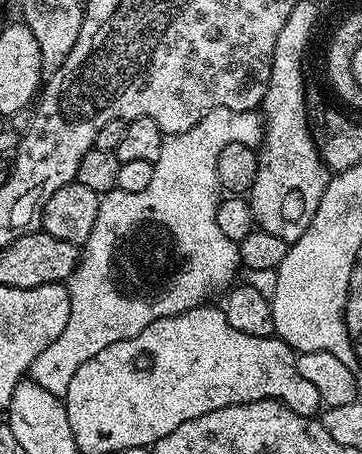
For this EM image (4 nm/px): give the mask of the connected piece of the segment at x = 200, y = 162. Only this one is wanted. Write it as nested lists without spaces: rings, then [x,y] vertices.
[[[216,108],[212,112],[208,112],[202,120],[194,124],[193,128],[187,129],[186,132],[165,135],[162,149],[158,154],[158,160],[152,165],[154,173],[150,180],[150,188],[146,188],[143,192],[122,192],[115,189],[100,195],[98,220],[94,220],[94,232],[89,236],[88,241],[83,243],[80,263],[77,264],[76,271],[66,283],[70,292],[70,320],[66,320],[66,328],[62,332],[62,336],[58,336],[58,339],[54,340],[54,343],[50,344],[32,362],[28,373],[31,381],[38,383],[40,387],[46,388],[47,391],[52,391],[55,395],[60,396],[60,390],[67,392],[64,388],[64,374],[68,374],[68,370],[78,372],[76,358],[87,358],[90,360],[90,356],[98,356],[98,352],[102,352],[102,348],[110,348],[110,344],[118,344],[118,340],[130,340],[134,336],[138,336],[138,332],[150,328],[150,324],[154,324],[166,316],[174,316],[194,308],[197,304],[203,303],[207,299],[204,297],[211,290],[222,289],[221,291],[223,291],[234,280],[232,278],[235,276],[236,270],[239,271],[241,267],[240,247],[239,243],[227,238],[221,229],[218,228],[217,204],[222,197],[222,189],[217,178],[217,158],[220,156],[220,152],[224,150],[224,147],[230,143],[237,142],[238,144],[253,148],[257,147],[263,141],[263,134],[263,115],[259,111]]]

